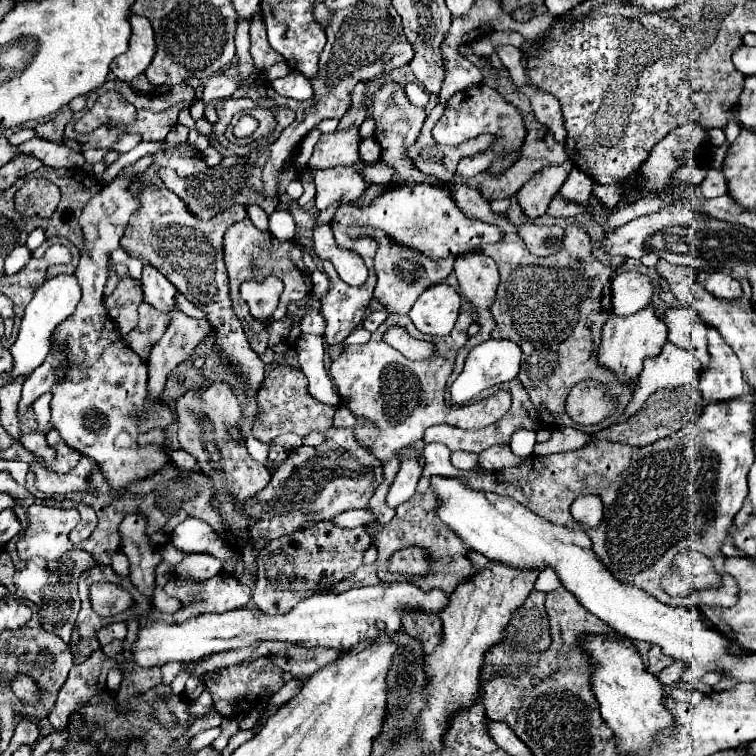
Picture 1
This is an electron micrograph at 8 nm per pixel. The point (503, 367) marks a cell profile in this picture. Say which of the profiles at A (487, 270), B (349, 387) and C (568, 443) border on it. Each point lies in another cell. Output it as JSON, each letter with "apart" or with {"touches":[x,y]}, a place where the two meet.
{"A":{"touches":[463,364]},"B":{"touches":[459,404]},"C":"apart"}

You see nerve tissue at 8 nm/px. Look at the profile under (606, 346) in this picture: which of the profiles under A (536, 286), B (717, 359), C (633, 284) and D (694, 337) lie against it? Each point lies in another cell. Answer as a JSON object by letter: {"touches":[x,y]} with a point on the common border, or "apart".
{"A":{"touches":[611,371]},"B":"apart","C":{"touches":[630,314]},"D":{"touches":[665,325]}}

